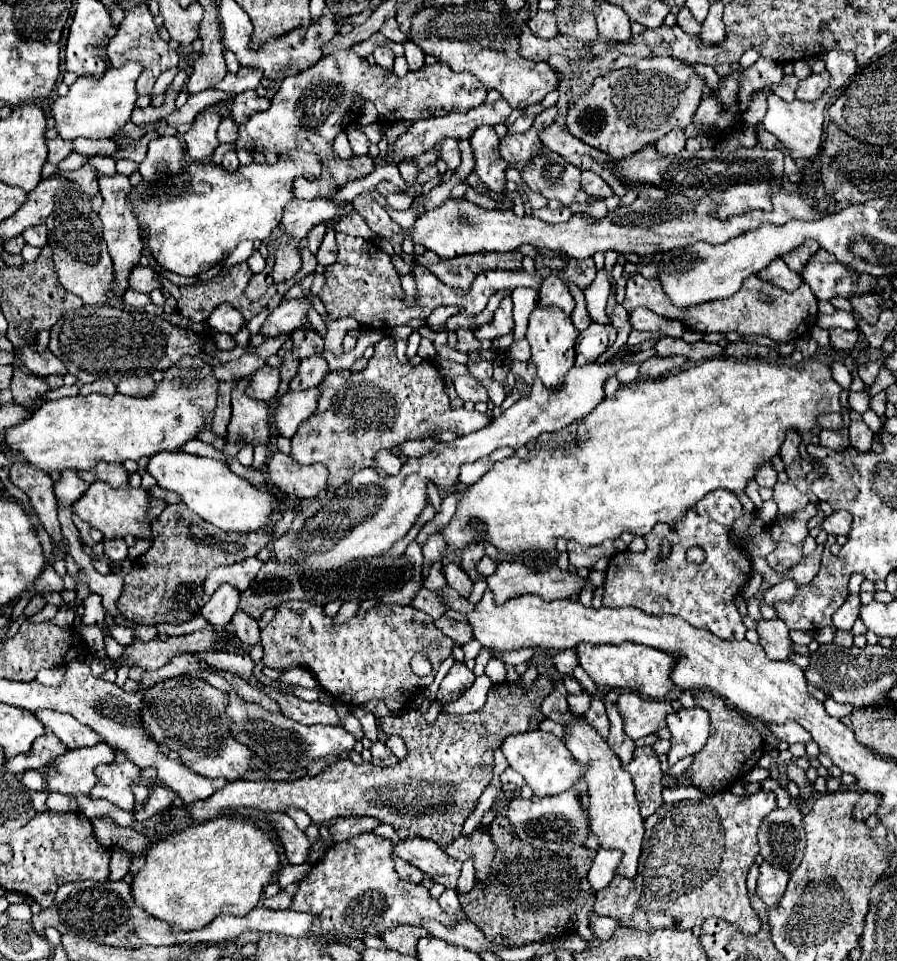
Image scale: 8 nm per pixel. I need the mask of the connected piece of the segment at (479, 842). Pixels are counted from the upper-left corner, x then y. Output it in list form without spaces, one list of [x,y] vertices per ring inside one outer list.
[[[477,829],[473,831],[471,837],[457,837],[449,845],[445,845],[445,853],[459,861],[473,857],[477,869],[477,881],[485,881],[489,875],[489,863],[493,859],[495,845],[491,843],[491,835],[487,835],[485,829]]]

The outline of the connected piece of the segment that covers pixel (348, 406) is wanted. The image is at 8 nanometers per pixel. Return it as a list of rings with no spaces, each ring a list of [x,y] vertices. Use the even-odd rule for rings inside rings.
[[[383,337],[375,345],[375,355],[359,373],[335,371],[323,383],[323,399],[319,415],[299,427],[291,439],[291,457],[301,465],[321,463],[329,469],[329,487],[339,487],[363,467],[375,467],[373,455],[389,449],[399,455],[397,445],[409,439],[423,439],[441,431],[469,435],[485,427],[491,419],[475,409],[453,409],[445,393],[443,377],[429,363],[399,363],[391,337]]]

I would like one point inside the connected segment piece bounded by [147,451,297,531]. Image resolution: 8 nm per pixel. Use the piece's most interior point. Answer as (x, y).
(206, 486)

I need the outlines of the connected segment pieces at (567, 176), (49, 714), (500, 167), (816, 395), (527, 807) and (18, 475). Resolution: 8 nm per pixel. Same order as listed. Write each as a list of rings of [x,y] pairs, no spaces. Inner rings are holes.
[[[543,149],[525,167],[523,181],[531,191],[541,193],[547,199],[571,205],[575,201],[575,193],[581,189],[581,169],[567,163],[561,155]]]
[[[41,709],[41,711],[35,711],[35,717],[47,729],[51,729],[69,749],[91,747],[95,743],[101,743],[99,735],[95,735],[89,727],[83,727],[75,717],[71,717],[67,713],[57,713],[57,711]]]
[[[481,125],[471,135],[471,147],[475,155],[474,172],[491,189],[501,193],[506,186],[505,167],[507,163],[499,153],[499,137],[491,125]]]
[[[721,357],[721,359],[709,359],[693,369],[681,371],[677,375],[669,375],[663,379],[647,379],[647,381],[635,381],[629,383],[621,389],[617,389],[617,393],[611,399],[601,401],[587,417],[573,421],[571,425],[567,425],[561,431],[555,433],[541,433],[539,439],[535,441],[533,451],[529,451],[529,455],[525,459],[517,459],[517,467],[513,465],[513,457],[497,461],[475,485],[471,485],[465,495],[461,497],[459,505],[457,505],[457,513],[451,519],[451,523],[441,531],[441,535],[445,537],[447,545],[451,549],[461,549],[469,543],[481,541],[481,535],[475,533],[469,523],[471,519],[479,519],[485,523],[485,539],[489,543],[493,543],[497,549],[515,555],[515,557],[523,557],[523,559],[535,559],[535,555],[541,557],[553,557],[555,555],[555,543],[559,537],[565,539],[575,539],[581,545],[599,545],[605,539],[617,539],[621,533],[629,531],[633,535],[647,535],[655,523],[663,521],[663,523],[675,523],[679,519],[683,519],[689,511],[689,507],[693,507],[697,501],[701,501],[707,493],[715,491],[715,489],[727,489],[735,495],[745,493],[747,481],[751,481],[755,477],[755,471],[761,465],[771,463],[771,459],[775,455],[779,455],[779,447],[785,439],[787,431],[799,431],[799,433],[809,433],[815,425],[817,425],[817,417],[825,415],[825,413],[841,413],[841,403],[839,403],[839,395],[841,395],[841,385],[831,377],[831,369],[819,361],[811,361],[805,363],[803,367],[787,367],[787,365],[773,365],[773,363],[761,363],[755,359],[747,359],[747,361],[739,361],[737,357]]]
[[[575,789],[559,793],[559,795],[545,795],[545,797],[519,797],[515,795],[505,807],[507,819],[513,823],[515,833],[539,849],[549,849],[555,853],[567,851],[573,845],[583,843],[583,835],[587,835],[587,815],[583,815],[579,807],[579,793]]]
[[[15,463],[11,467],[9,481],[31,499],[31,505],[35,507],[45,531],[51,535],[53,545],[59,545],[63,535],[57,521],[57,499],[53,495],[51,477],[45,471],[31,467],[31,463]]]

